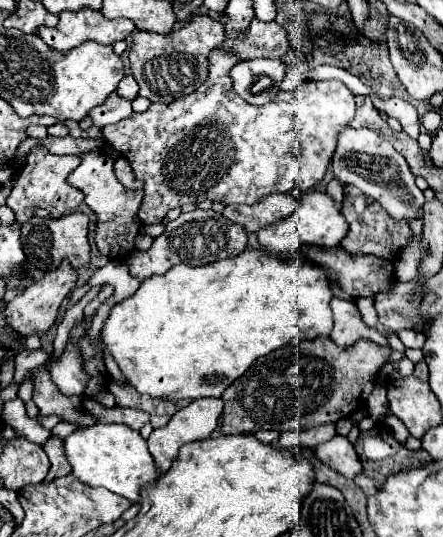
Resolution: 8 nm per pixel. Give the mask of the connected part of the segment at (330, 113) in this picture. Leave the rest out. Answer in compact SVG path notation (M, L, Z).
M214 49L208 57L210 75L192 95L184 95L174 103L152 103L144 113L132 113L128 119L102 129L104 141L124 157L134 175L144 181L144 201L140 221L144 225L158 223L174 207L200 203L204 199L252 205L270 193L288 193L290 189L308 191L316 187L328 169L338 135L350 127L354 117L354 95L340 81L304 81L296 91L280 91L268 105L254 107L232 91L228 71L238 63L236 57Z

